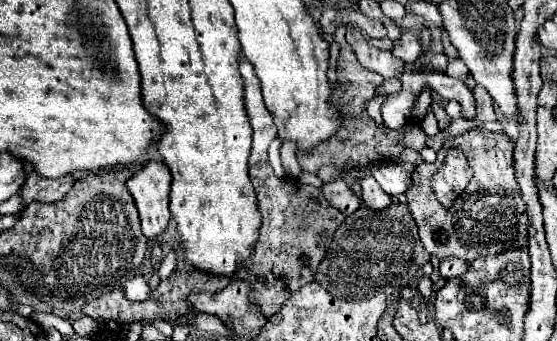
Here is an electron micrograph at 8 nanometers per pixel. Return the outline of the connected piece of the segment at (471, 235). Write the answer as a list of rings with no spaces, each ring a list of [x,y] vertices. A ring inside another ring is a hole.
[[[479,127],[455,137],[455,145],[465,151],[465,157],[473,169],[473,177],[469,187],[453,201],[451,207],[443,207],[431,191],[415,189],[415,173],[413,183],[409,187],[407,203],[411,215],[417,219],[419,237],[429,255],[437,255],[439,259],[459,257],[473,261],[477,257],[499,255],[501,251],[511,249],[527,249],[527,227],[529,215],[521,193],[517,191],[515,171],[513,171],[513,139],[505,133],[481,131]]]

